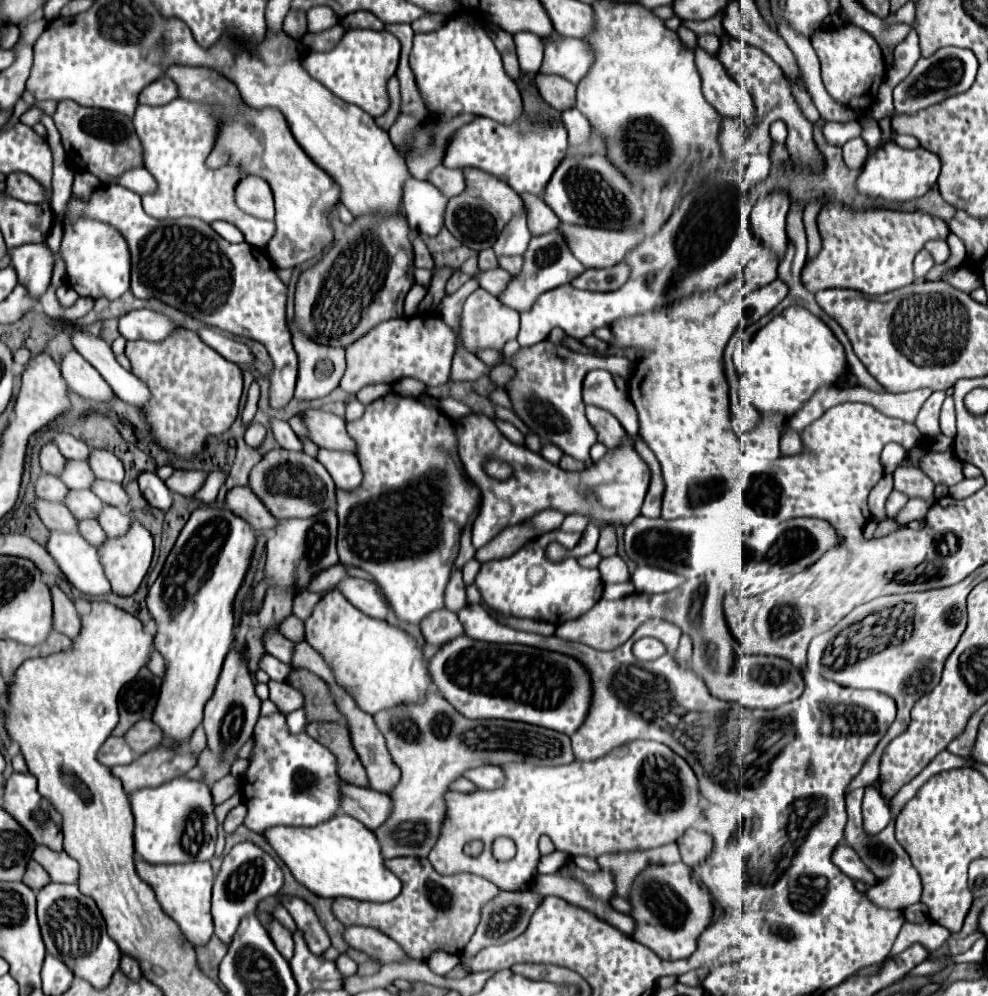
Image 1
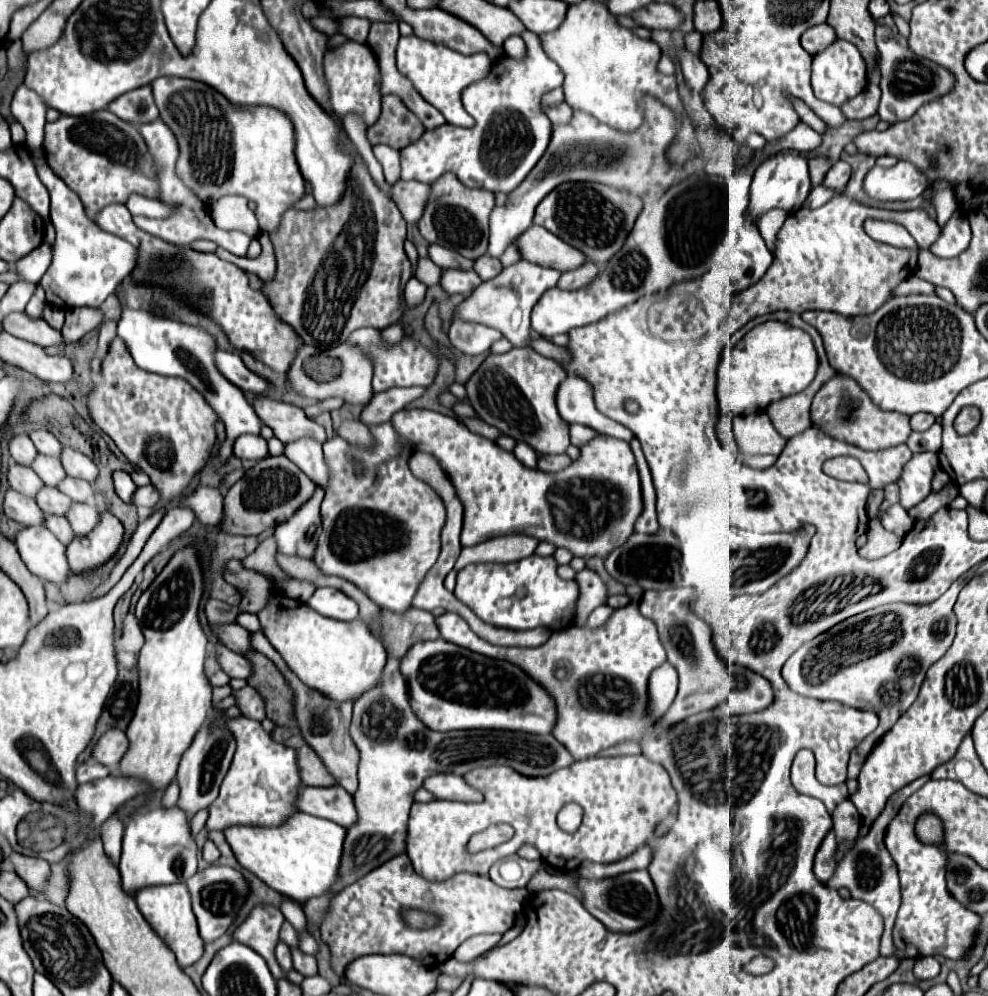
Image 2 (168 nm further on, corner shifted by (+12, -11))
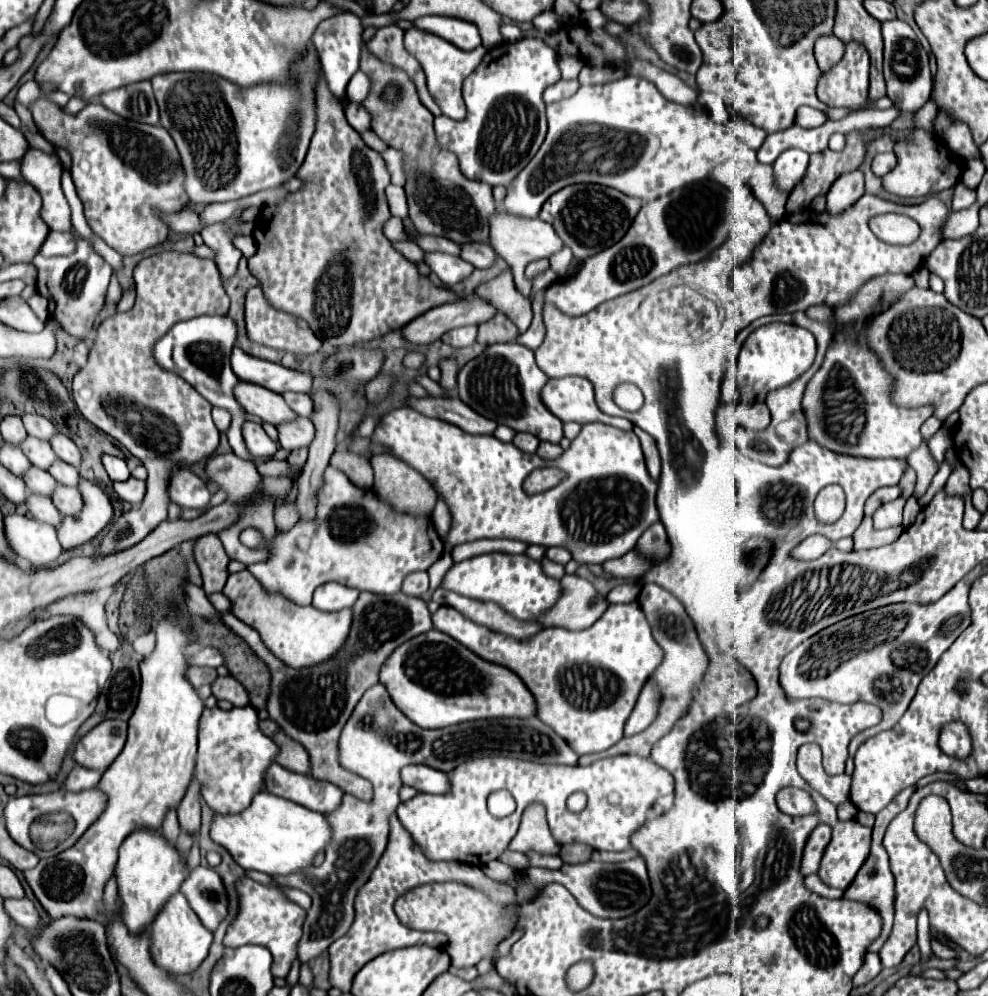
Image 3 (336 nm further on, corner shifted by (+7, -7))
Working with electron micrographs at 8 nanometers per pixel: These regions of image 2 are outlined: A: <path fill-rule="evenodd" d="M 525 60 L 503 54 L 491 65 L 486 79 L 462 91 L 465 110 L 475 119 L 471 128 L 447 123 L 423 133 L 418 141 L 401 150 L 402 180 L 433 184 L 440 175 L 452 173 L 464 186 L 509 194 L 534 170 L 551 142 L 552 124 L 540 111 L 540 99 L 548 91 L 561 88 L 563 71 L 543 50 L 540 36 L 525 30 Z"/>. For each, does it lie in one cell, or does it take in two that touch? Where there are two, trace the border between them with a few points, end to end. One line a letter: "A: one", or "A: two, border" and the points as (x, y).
A: one

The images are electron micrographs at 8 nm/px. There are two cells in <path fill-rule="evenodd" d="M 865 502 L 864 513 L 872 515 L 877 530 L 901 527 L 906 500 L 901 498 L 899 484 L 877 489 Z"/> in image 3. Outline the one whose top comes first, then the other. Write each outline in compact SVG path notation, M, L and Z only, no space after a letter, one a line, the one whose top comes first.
M899 484L877 489L877 491L874 491L874 493L868 497L868 501L865 501L866 507L864 507L864 513L866 513L866 515L872 515L878 507L883 505L883 503L893 501L893 499L896 499L897 497L901 497Z
M901 497L893 499L893 501L887 501L882 506L876 509L872 514L873 526L877 530L890 528L900 528L903 522L903 509L906 500Z

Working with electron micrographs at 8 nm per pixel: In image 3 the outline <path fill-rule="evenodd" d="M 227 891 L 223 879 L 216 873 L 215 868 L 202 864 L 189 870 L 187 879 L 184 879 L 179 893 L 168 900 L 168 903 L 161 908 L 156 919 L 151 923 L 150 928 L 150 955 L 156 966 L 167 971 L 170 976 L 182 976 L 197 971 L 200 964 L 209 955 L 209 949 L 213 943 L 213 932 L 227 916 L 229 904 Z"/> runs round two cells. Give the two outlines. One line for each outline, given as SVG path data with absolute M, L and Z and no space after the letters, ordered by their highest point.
M202 864L189 870L179 893L186 897L202 925L211 932L216 931L221 921L227 917L229 899L223 879L215 868Z
M175 893L151 923L149 951L152 962L173 977L197 971L209 955L212 943L213 932L202 925L182 893Z

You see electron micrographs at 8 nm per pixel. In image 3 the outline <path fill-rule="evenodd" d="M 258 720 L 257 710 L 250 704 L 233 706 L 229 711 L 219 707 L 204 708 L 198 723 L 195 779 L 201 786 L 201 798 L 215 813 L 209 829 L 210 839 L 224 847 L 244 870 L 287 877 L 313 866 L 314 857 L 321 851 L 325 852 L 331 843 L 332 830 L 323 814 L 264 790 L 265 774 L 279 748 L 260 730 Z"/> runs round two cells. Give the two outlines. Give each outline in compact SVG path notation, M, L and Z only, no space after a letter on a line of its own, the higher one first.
M250 704L229 711L204 708L200 716L195 779L201 786L201 798L215 814L239 814L264 790L265 774L279 748L260 730L258 720L257 710Z
M263 790L239 814L213 815L209 835L242 869L287 877L313 866L314 857L331 843L332 830L323 814Z

